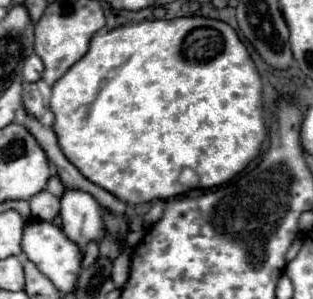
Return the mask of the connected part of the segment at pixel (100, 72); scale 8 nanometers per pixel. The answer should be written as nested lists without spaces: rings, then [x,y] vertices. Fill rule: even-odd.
[[[178,17],[178,19],[143,20],[132,25],[116,27],[107,32],[100,30],[92,37],[88,53],[76,61],[52,87],[50,109],[54,113],[54,133],[58,137],[58,145],[66,159],[92,183],[110,191],[124,203],[148,203],[152,199],[170,199],[184,195],[193,189],[210,189],[234,179],[240,171],[248,167],[260,153],[260,145],[266,138],[267,128],[262,117],[262,81],[250,59],[248,49],[238,39],[236,31],[216,19],[206,17]],[[98,99],[104,99],[102,109],[92,111],[98,105]]]

